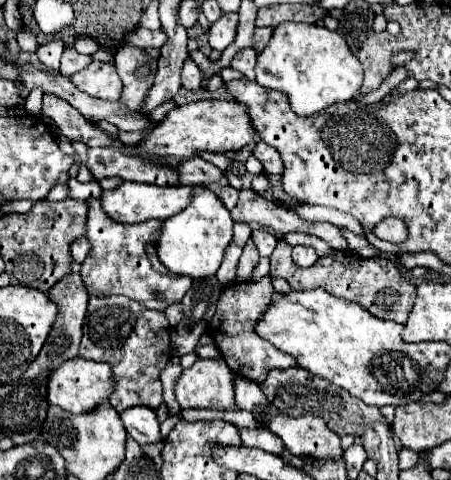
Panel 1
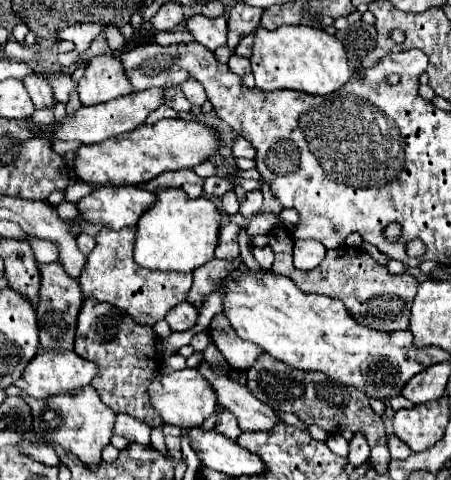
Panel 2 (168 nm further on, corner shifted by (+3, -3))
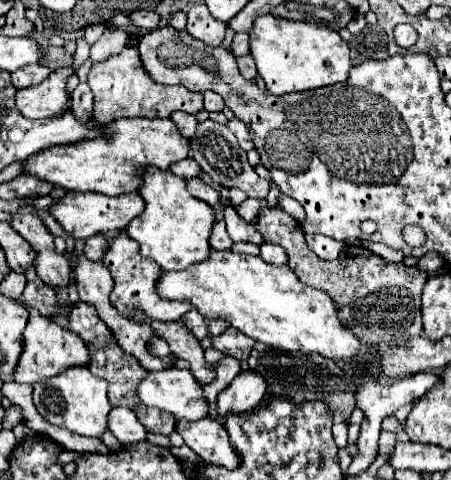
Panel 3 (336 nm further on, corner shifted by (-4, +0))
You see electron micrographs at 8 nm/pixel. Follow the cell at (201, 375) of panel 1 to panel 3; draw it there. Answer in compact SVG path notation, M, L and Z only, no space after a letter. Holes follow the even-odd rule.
M169 367L163 371L155 371L155 373L147 373L147 377L139 383L137 395L141 399L141 403L145 407L155 407L155 409L163 409L167 413L173 413L175 419L203 419L207 417L207 401L203 397L203 387L201 383L193 377L193 373L189 369L177 369L177 367Z

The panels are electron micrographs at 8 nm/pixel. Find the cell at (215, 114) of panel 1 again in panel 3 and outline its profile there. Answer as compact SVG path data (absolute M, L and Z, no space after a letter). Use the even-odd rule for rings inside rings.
M119 119L103 125L99 135L77 143L43 149L23 163L23 173L33 175L53 187L67 191L95 191L103 195L123 195L139 185L139 171L153 165L169 169L171 163L189 157L189 141L183 139L171 119Z

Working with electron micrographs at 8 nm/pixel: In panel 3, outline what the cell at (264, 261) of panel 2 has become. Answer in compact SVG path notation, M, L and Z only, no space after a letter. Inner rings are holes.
M273 243L261 245L261 257L265 263L271 263L271 265L285 265L287 263L287 253L283 251L283 247L273 245Z

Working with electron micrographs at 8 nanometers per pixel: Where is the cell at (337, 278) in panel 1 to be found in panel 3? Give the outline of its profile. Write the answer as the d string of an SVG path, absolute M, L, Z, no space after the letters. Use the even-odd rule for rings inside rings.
M279 205L263 207L257 217L255 229L267 243L279 243L289 255L289 267L309 287L325 291L339 309L339 321L347 327L361 343L395 343L403 345L411 337L423 333L421 319L421 289L427 281L427 273L417 267L403 263L385 263L379 255L365 247L345 247L335 261L319 259L305 243L301 225L287 215Z

